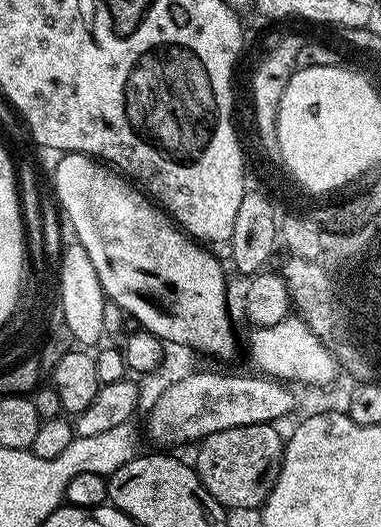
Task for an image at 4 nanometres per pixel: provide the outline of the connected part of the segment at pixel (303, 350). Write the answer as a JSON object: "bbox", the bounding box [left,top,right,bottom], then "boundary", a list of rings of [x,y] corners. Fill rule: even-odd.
{"bbox":[250,317,338,388],"boundary":[[[287,317],[272,327],[255,327],[250,336],[250,356],[263,375],[284,382],[296,380],[314,388],[326,388],[338,376],[332,354],[308,328],[301,317]],[[328,385],[328,386],[326,386]]]}

